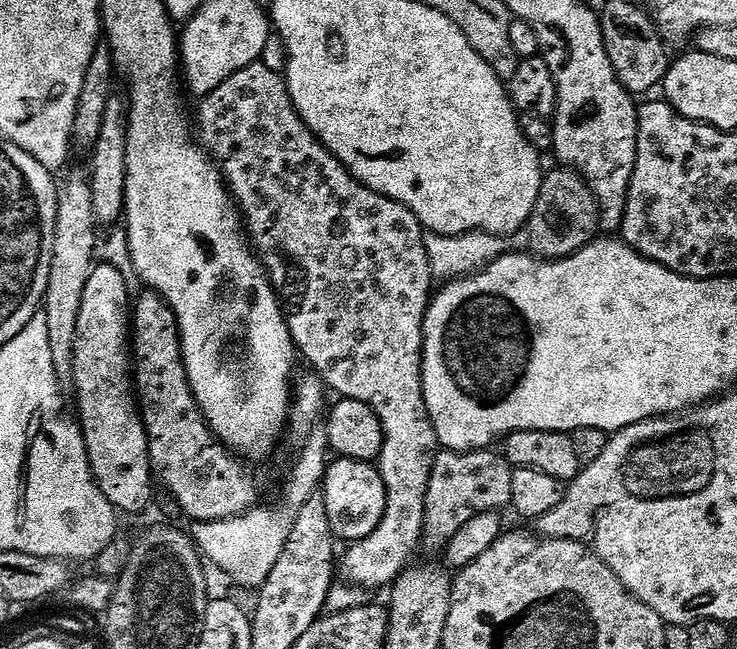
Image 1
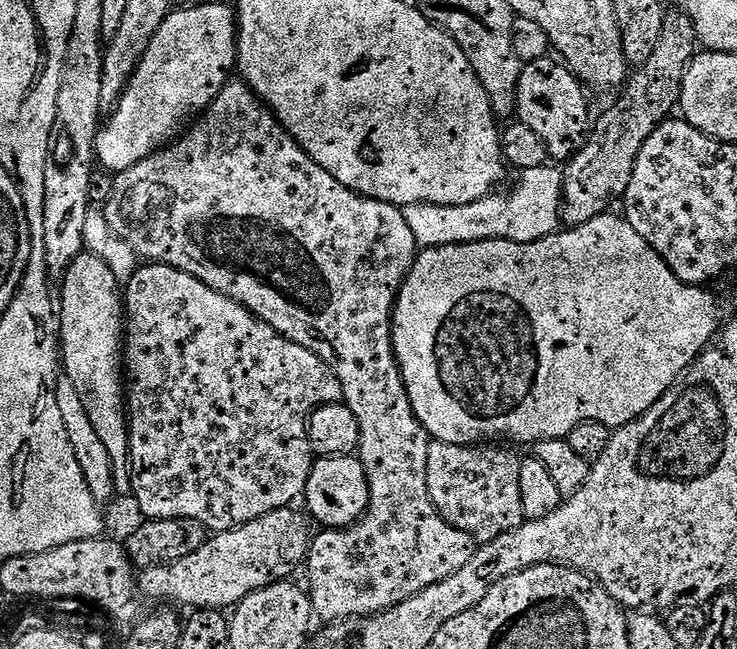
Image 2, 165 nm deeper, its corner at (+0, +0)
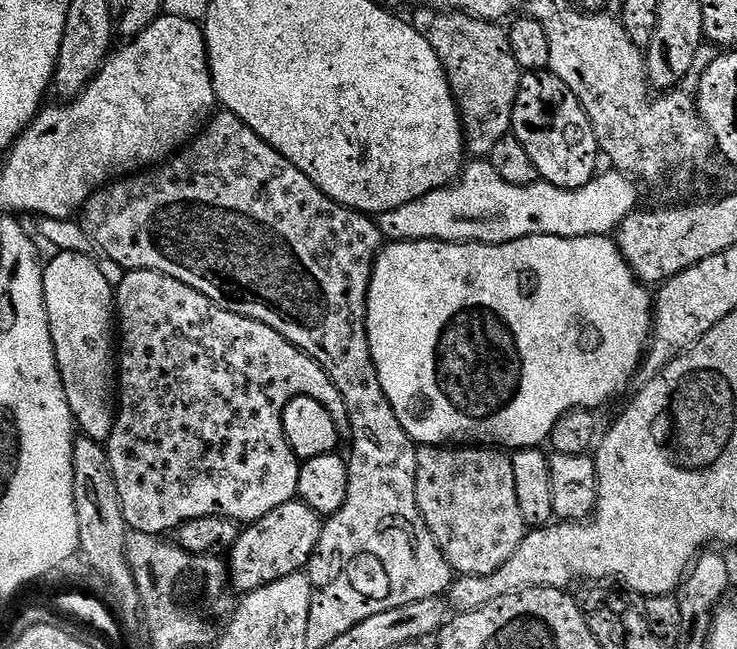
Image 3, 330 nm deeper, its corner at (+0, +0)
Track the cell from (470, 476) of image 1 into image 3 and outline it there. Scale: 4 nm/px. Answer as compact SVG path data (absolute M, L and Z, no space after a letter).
M424 446L417 454L417 502L424 521L460 576L489 576L518 550L526 535L512 456L495 446Z

